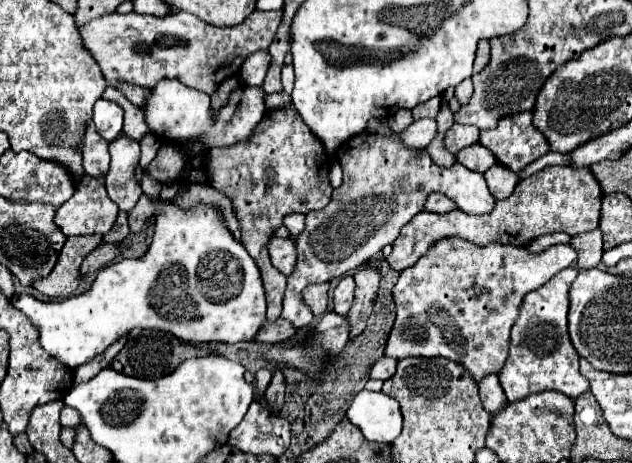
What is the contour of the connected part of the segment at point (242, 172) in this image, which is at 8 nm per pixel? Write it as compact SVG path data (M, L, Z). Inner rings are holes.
M290 105L268 111L246 141L230 147L210 149L204 159L204 169L206 183L230 197L234 203L242 227L242 243L262 273L268 301L266 319L276 321L282 311L286 275L272 267L266 243L270 241L274 229L282 225L284 215L306 215L310 211L326 207L332 195L332 187L328 183L330 157L326 155L322 143L306 127L298 111Z

